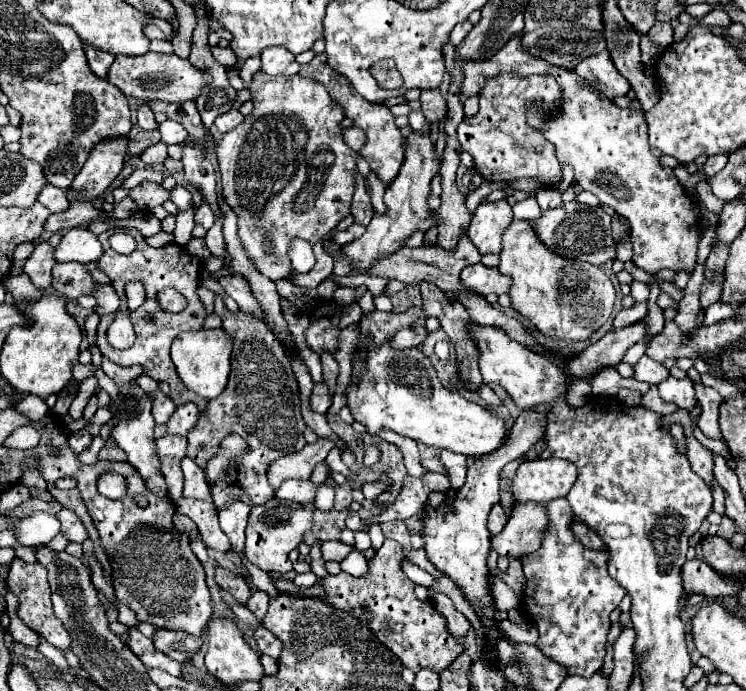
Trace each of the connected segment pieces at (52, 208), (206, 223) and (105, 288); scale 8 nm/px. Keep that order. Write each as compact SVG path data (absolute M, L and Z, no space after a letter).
M47 184L47 186L43 188L39 202L41 202L43 206L47 206L49 212L53 212L53 214L65 212L65 210L69 208L69 200L67 200L67 196L65 196L65 190L55 188L55 186L51 186L51 184Z
M203 202L203 204L197 208L197 212L195 212L195 224L201 224L205 230L209 230L209 228L213 226L213 222L215 222L213 210L211 210L211 206L209 206L207 202Z
M97 284L99 288L95 288L93 296L97 300L97 306L95 306L95 312L99 316L103 314L109 314L109 312L117 312L119 308L119 296L113 292L113 286L111 284Z

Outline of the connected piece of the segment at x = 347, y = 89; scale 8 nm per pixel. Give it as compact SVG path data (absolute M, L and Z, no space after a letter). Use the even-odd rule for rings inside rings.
M317 54L309 64L303 64L301 70L299 70L301 76L305 78L313 78L317 82L321 82L325 88L329 88L329 94L343 106L343 112L345 116L353 118L355 120L355 126L363 128L367 132L367 144L361 148L361 156L369 162L371 170L377 174L377 178L389 186L395 176L399 174L399 168L403 164L403 158L405 158L405 152L403 152L403 134L399 132L399 128L395 126L395 118L393 114L389 112L387 106L381 106L381 104L373 104L369 100L365 100L361 94L357 94L349 80L345 80L341 74L333 72L327 64L325 64L325 54Z

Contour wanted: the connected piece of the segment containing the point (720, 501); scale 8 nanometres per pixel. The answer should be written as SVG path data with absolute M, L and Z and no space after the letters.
M711 482L711 490L713 490L713 510L723 514L725 512L725 492L719 488L717 482Z

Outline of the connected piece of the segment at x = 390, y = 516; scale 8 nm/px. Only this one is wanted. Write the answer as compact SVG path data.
M428 472L423 474L421 478L413 478L407 476L403 482L403 488L397 496L397 500L393 504L389 504L379 516L375 518L367 518L363 520L363 531L368 532L372 524L379 522L391 522L391 520L407 520L409 516L413 516L415 512L421 512L423 502L427 500L427 496L433 491L445 492L450 488L448 477Z

